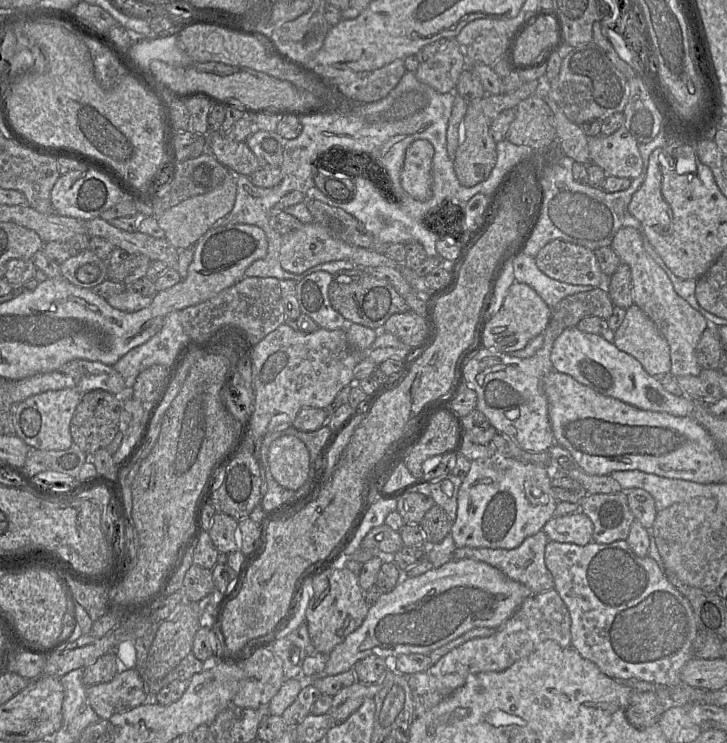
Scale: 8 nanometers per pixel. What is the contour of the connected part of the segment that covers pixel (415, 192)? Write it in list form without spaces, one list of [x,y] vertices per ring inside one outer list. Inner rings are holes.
[[[425,139],[415,140],[406,150],[401,171],[401,185],[414,199],[425,201],[432,194],[433,145]]]

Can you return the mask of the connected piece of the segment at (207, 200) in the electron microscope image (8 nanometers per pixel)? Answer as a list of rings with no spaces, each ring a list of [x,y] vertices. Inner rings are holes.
[[[228,169],[224,180],[213,190],[183,200],[159,216],[157,222],[164,231],[165,238],[177,249],[194,246],[218,219],[226,216],[232,210],[236,198],[238,175]]]

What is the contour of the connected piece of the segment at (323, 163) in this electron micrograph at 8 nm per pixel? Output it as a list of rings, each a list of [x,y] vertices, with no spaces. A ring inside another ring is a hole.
[[[330,148],[315,161],[315,175],[313,184],[328,198],[346,203],[355,196],[354,176],[345,173],[330,172],[329,158],[335,153],[335,148]]]

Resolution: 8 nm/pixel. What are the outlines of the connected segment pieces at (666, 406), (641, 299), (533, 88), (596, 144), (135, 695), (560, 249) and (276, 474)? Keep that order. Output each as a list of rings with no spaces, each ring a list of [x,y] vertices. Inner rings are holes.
[[[578,327],[565,329],[554,341],[551,351],[553,369],[573,377],[596,392],[616,398],[636,408],[665,412],[674,416],[691,416],[694,401],[667,392],[660,381],[649,375],[632,355],[618,349],[601,335],[586,333]]]
[[[632,227],[621,228],[614,236],[611,247],[620,261],[630,267],[634,304],[655,323],[669,345],[670,374],[673,377],[698,375],[703,369],[698,364],[695,350],[702,333],[710,323],[675,292],[667,274],[645,250],[640,231]]]
[[[533,80],[523,85],[514,92],[498,95],[486,94],[481,98],[472,100],[467,105],[463,123],[463,139],[454,156],[454,168],[459,182],[466,187],[473,187],[486,180],[497,162],[496,142],[491,135],[491,125],[500,112],[514,108],[529,96],[539,93],[542,81]]]
[[[626,127],[609,136],[588,138],[590,162],[602,168],[607,176],[634,180],[641,174],[639,144]]]
[[[135,668],[118,672],[110,682],[87,687],[86,694],[100,719],[108,719],[149,700],[146,685]]]
[[[560,239],[546,244],[535,262],[548,277],[572,285],[606,287],[609,278],[601,271],[594,251]]]
[[[291,435],[280,436],[271,442],[268,447],[268,464],[275,481],[292,491],[298,490],[307,482],[311,482],[312,485],[318,476],[317,467],[311,462],[308,448],[300,439]]]

